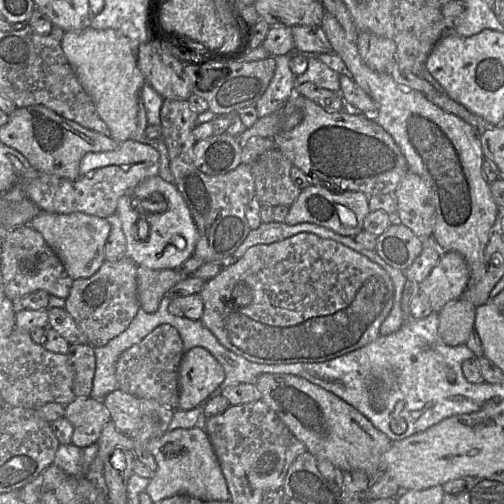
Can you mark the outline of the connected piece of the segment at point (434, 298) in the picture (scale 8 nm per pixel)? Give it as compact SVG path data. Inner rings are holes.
M443 252L430 274L418 284L418 293L429 299L433 312L461 297L469 283L469 268L457 252Z

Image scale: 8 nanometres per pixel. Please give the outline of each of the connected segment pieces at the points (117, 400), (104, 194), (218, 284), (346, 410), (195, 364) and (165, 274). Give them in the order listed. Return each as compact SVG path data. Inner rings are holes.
M117 389L102 399L109 411L110 421L124 434L132 434L141 426L140 402L135 395Z
M129 139L120 143L114 151L89 152L81 160L79 177L68 180L55 175L42 173L27 187L27 198L42 212L85 214L107 218L116 213L118 200L128 190L133 190L144 179L159 172L160 154L149 144Z
M302 232L271 244L252 246L239 260L207 281L199 294L203 302L201 321L225 348L256 363L293 364L329 361L355 351L377 339L380 336L380 326L393 305L394 286L388 273L366 256L334 240Z
M261 374L256 380L256 386L262 395L261 400L277 414L290 432L316 459L326 459L343 472L363 470L371 478L371 484L373 483L373 478L381 467L381 457L391 447L392 442L359 411L335 394L292 374Z
M194 347L185 352L179 369L178 409L203 405L224 379L223 366L206 348Z
M138 267L137 292L140 308L147 313L154 313L166 292L187 277L178 270Z

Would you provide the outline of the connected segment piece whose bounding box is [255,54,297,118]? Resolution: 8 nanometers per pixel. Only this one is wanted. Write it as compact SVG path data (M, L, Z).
M291 54L275 57L274 75L255 107L259 118L272 114L295 94L295 76L289 66Z

